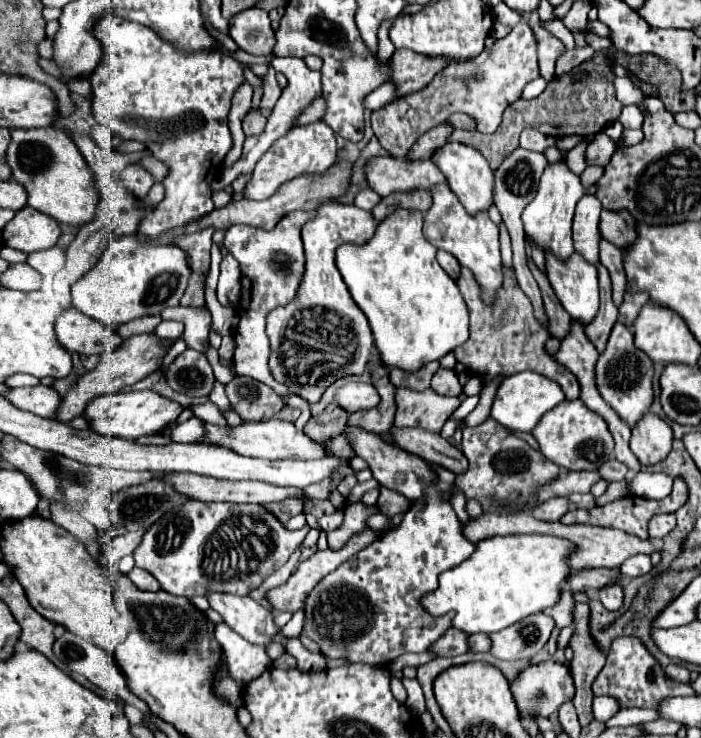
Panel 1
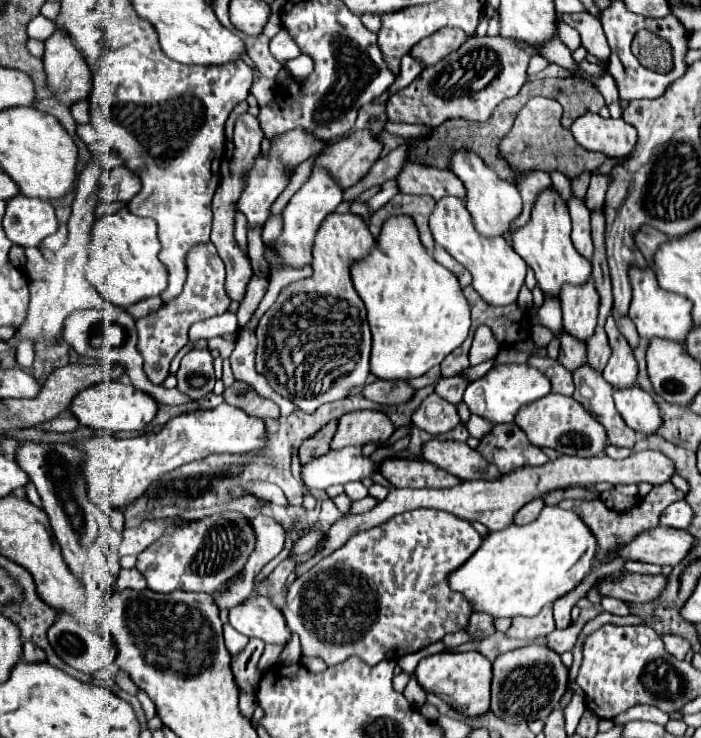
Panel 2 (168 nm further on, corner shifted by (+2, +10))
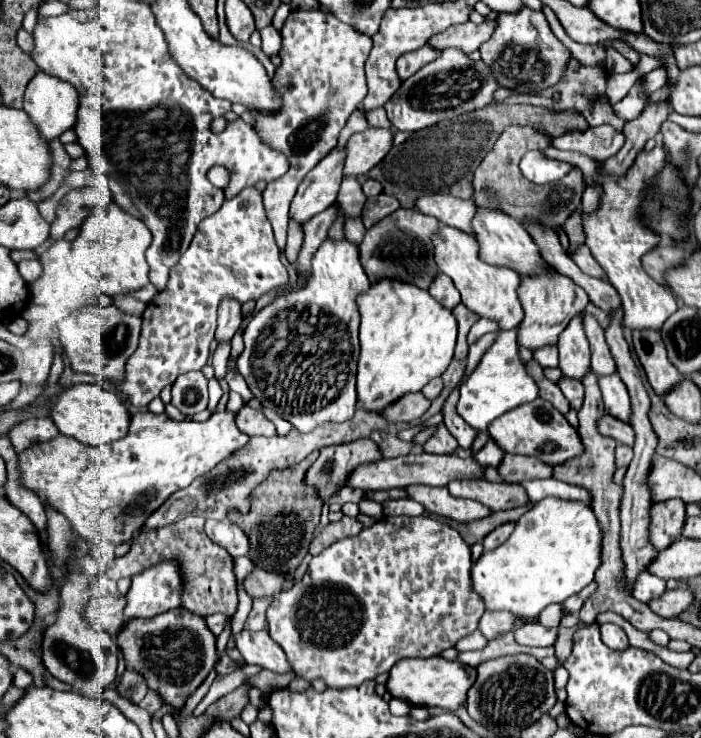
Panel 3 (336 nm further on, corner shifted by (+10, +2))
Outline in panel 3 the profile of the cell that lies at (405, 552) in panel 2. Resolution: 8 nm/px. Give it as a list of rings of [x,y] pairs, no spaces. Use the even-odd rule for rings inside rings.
[[[388,516],[382,518],[378,522],[374,522],[368,528],[362,528],[360,534],[350,536],[346,540],[338,540],[336,544],[328,546],[324,552],[320,552],[318,556],[312,558],[308,572],[304,574],[304,578],[300,582],[296,582],[292,588],[282,590],[280,594],[274,596],[270,608],[268,608],[268,632],[272,636],[272,640],[276,640],[286,656],[288,656],[288,664],[292,666],[294,674],[304,678],[304,680],[314,680],[314,678],[322,678],[328,686],[332,688],[346,688],[346,686],[356,686],[362,684],[366,680],[374,680],[378,674],[382,672],[390,672],[390,668],[404,658],[430,658],[430,656],[438,656],[442,650],[452,648],[460,638],[472,634],[478,626],[478,620],[484,612],[484,602],[482,598],[472,592],[470,586],[470,568],[472,568],[472,554],[470,554],[470,546],[462,540],[462,536],[450,528],[448,524],[442,524],[430,516]]]

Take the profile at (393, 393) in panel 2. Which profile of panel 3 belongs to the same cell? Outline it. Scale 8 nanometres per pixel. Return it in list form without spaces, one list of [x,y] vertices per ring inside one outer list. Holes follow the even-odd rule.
[[[414,392],[414,394],[402,396],[400,400],[396,400],[396,404],[390,404],[380,414],[392,422],[412,422],[412,420],[418,420],[428,410],[428,406],[430,406],[430,400],[424,398],[422,392]]]

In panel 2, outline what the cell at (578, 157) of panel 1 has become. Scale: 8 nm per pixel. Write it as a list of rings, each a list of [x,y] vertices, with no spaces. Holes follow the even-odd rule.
[[[576,196],[568,202],[570,218],[572,218],[572,242],[574,248],[586,258],[592,260],[592,238],[590,238],[590,210],[582,200],[576,200]]]

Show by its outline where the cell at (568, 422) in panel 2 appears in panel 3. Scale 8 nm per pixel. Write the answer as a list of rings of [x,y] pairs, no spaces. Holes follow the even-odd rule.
[[[536,398],[530,404],[522,404],[520,408],[514,408],[512,412],[496,418],[488,428],[488,434],[494,438],[494,442],[504,452],[536,456],[550,466],[576,458],[584,450],[578,430],[574,426],[570,426],[570,422],[556,408],[552,408],[552,404],[548,404],[546,400],[540,400],[540,398]]]

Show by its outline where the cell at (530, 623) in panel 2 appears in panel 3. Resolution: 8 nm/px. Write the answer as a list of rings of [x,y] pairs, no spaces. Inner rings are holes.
[[[526,624],[514,632],[514,638],[518,644],[526,646],[552,646],[556,640],[558,628],[544,628],[540,624]]]

